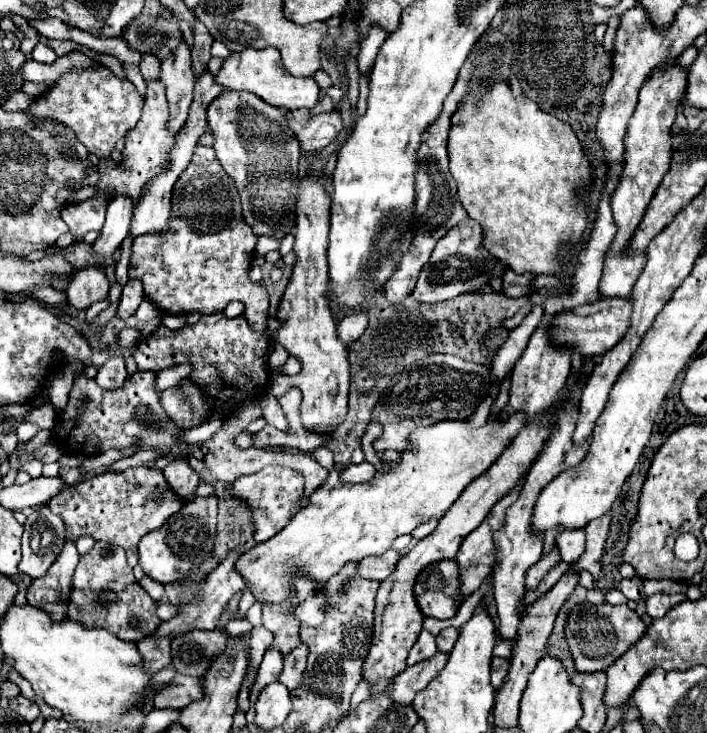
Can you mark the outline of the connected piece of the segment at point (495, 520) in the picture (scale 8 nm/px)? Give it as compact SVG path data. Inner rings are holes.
M519 483L509 495L505 495L505 497L503 497L503 499L491 509L491 513L485 517L485 521L483 521L475 531L471 531L471 533L465 537L465 541L461 543L459 553L457 553L457 557L455 557L457 567L459 567L459 581L461 581L461 587L459 587L459 601L457 601L457 605L461 605L461 603L463 603L473 591L477 591L479 585L483 583L483 579L491 573L491 567L493 567L493 563L495 563L495 555L497 555L497 551L495 551L495 543L493 543L493 533L503 525L505 509L507 509L511 503L517 501L519 489L521 489L521 483Z

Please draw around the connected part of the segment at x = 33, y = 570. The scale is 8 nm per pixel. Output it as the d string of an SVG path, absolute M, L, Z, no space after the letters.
M43 507L33 515L33 521L25 523L25 531L21 537L21 561L19 573L39 579L53 565L61 547L65 543L65 525L63 521Z

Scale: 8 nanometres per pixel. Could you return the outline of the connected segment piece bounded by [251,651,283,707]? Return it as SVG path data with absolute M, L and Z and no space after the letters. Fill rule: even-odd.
M267 651L265 657L263 657L263 661L261 661L257 679L255 679L253 687L251 687L251 707L257 701L257 697L263 691L263 687L269 685L269 683L273 683L273 681L277 681L281 669L283 669L283 657L279 657L277 651Z

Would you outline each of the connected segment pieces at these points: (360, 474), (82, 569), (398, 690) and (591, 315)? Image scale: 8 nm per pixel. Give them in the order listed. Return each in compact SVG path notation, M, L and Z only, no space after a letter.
M363 461L363 463L359 463L359 465L347 467L347 469L339 475L339 479L341 479L341 483L365 483L367 479L373 479L375 473L377 473L377 469L375 469L371 463Z
M95 543L95 547L81 557L73 577L69 619L83 623L89 629L107 629L123 641L137 643L149 637L161 623L155 615L155 609L157 603L139 587L121 547L111 543Z
M437 653L435 657L401 671L401 675L397 675L391 685L391 699L401 705L409 705L413 701L413 695L417 695L417 691L421 691L421 687L425 687L425 683L429 683L429 679L437 675L437 671L441 671L441 667L445 665L445 655L447 653Z
M613 297L597 299L595 303L581 305L577 309L573 309L573 311L557 315L557 319L553 321L551 339L557 345L575 347L579 351L579 355L585 355L585 357L589 357L589 355L603 355L609 349L613 349L621 341L625 331L629 329L631 311L633 311L631 299L613 299Z

